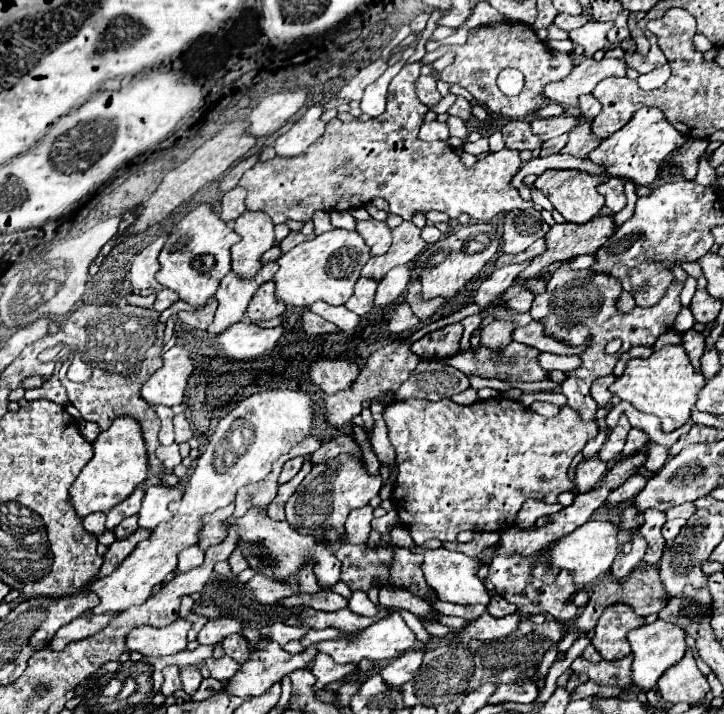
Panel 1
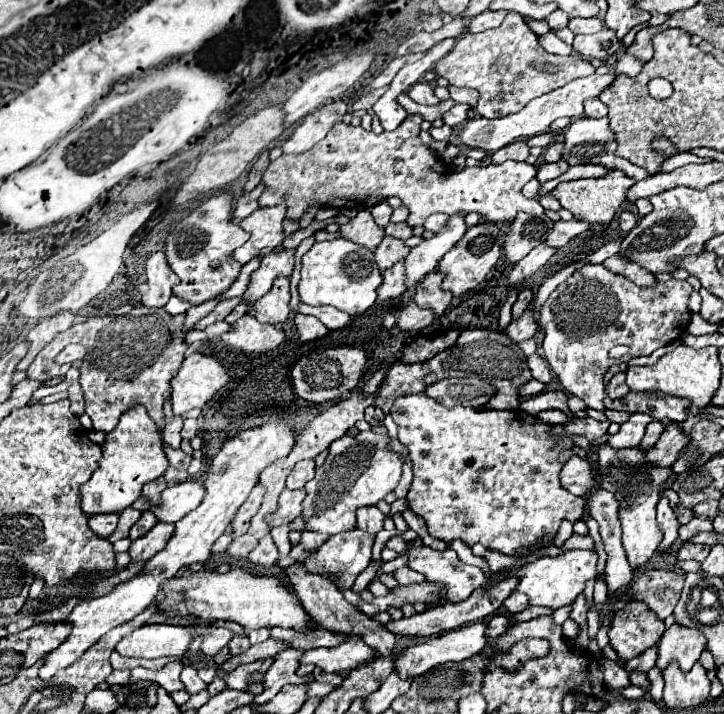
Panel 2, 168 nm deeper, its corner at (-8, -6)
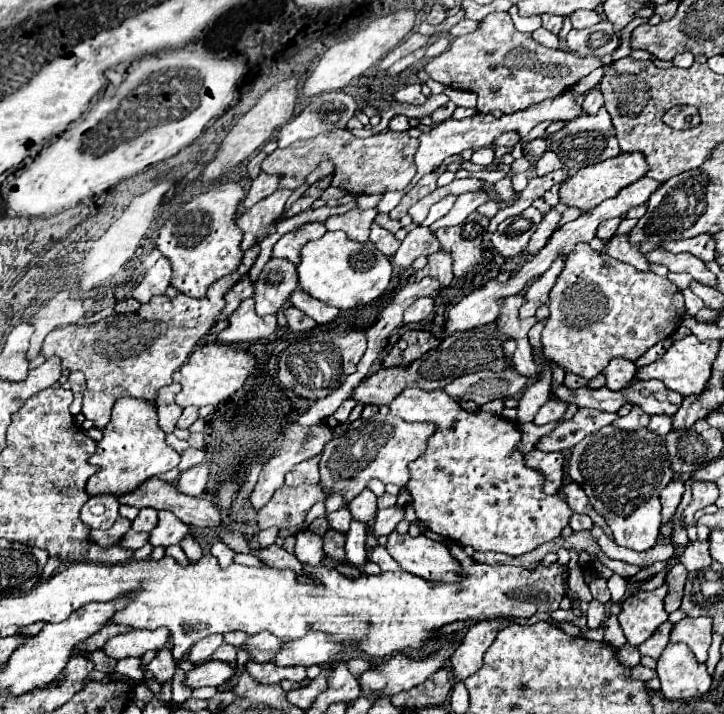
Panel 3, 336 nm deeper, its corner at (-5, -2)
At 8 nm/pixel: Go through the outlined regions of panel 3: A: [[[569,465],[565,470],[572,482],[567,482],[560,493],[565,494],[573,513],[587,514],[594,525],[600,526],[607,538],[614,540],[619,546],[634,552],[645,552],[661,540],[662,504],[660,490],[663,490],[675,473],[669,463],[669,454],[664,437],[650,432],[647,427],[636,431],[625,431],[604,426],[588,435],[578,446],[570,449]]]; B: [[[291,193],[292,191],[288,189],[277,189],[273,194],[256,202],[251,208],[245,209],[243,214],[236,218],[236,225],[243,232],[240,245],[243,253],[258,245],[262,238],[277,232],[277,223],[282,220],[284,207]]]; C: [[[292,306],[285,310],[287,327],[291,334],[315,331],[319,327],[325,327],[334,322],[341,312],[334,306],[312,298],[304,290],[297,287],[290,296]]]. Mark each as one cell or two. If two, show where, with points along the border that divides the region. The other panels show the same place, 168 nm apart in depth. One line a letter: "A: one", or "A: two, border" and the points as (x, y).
A: two, border (572, 482), (576, 482), (584, 489), (588, 500), (602, 515), (614, 539)
B: one
C: two, border (292, 306), (294, 305), (306, 313), (319, 326)

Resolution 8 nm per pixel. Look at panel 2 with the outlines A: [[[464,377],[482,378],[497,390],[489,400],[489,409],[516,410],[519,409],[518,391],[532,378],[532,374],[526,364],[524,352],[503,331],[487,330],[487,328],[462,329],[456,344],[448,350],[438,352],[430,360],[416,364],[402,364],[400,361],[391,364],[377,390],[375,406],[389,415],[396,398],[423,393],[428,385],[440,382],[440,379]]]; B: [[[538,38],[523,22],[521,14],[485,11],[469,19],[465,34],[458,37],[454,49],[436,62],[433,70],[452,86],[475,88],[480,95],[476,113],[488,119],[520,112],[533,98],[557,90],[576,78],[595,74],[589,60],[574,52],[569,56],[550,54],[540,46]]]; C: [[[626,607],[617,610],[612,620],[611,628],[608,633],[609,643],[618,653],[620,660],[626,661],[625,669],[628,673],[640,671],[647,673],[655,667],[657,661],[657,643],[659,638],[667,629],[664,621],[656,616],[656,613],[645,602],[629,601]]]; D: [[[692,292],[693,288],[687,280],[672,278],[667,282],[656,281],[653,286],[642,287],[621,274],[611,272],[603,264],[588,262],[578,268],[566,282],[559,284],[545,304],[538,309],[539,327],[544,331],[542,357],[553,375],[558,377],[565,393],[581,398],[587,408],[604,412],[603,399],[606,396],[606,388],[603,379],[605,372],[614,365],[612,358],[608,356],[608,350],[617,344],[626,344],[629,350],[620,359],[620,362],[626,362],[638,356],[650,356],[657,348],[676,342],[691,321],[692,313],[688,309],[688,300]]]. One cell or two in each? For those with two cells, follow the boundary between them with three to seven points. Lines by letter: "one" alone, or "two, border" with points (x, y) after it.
A: one
B: two, border (506, 12), (503, 19), (495, 27), (474, 33), (466, 31)
C: two, border (656, 646), (647, 647), (641, 653), (626, 661)
D: one

